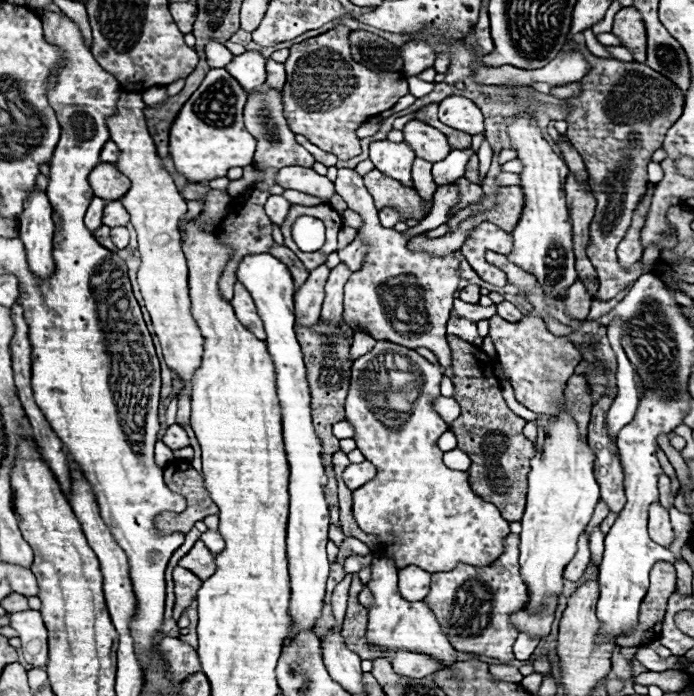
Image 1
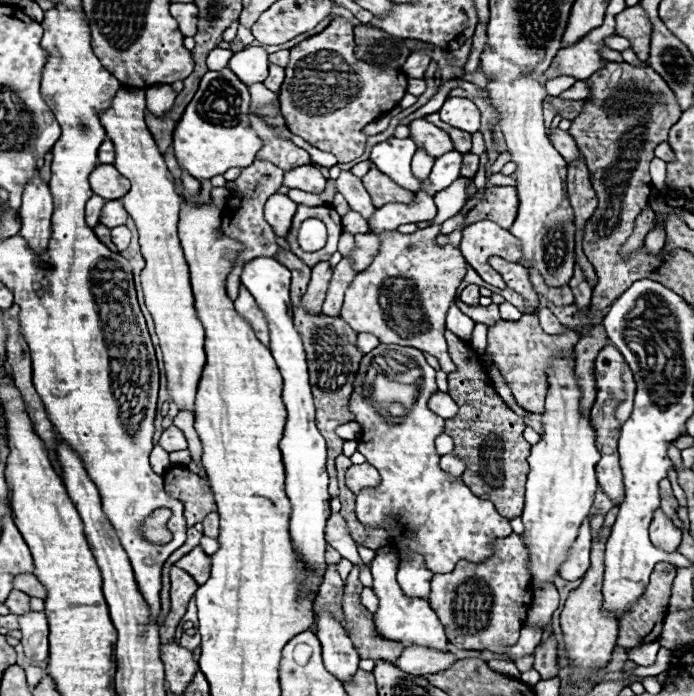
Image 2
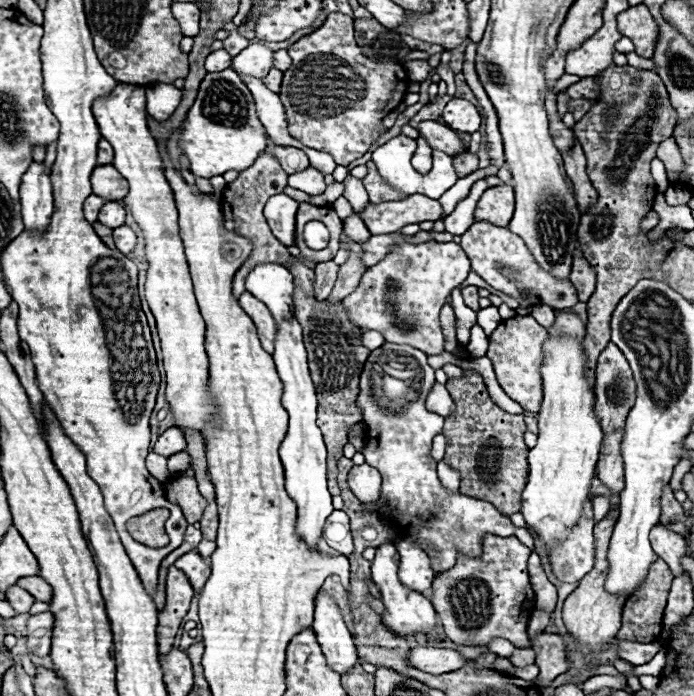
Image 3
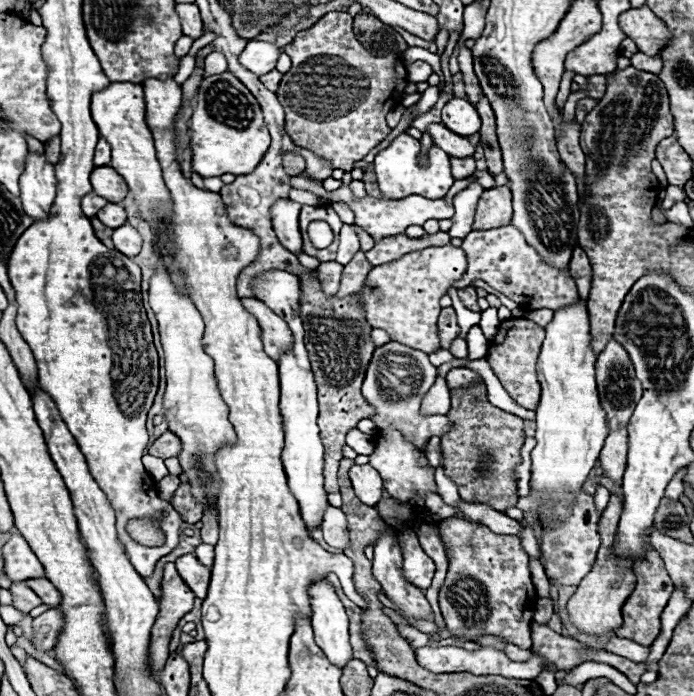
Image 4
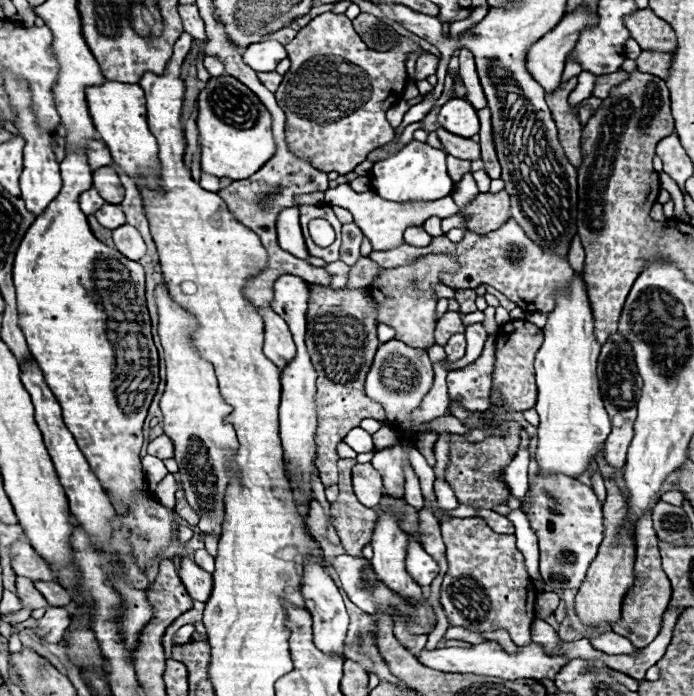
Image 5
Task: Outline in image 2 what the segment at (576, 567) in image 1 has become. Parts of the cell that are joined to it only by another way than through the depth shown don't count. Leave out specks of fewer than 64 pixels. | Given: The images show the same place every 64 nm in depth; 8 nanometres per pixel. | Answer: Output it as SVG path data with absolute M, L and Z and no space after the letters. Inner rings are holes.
M586 520L582 526L580 526L580 532L578 532L578 538L568 554L568 558L564 560L562 568L560 568L560 576L564 580L578 580L586 574L588 566L590 566L590 544L592 544L592 538L590 538L590 520Z

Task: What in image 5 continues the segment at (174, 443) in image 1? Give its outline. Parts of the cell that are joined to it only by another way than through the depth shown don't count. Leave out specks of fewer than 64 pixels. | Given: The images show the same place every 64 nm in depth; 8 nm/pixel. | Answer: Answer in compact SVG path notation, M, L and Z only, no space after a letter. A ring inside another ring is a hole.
M162 434L162 436L158 436L156 440L152 440L152 442L148 444L148 454L156 456L156 458L160 458L160 460L172 458L172 456L174 456L174 444L172 444L172 440L170 440L166 434Z

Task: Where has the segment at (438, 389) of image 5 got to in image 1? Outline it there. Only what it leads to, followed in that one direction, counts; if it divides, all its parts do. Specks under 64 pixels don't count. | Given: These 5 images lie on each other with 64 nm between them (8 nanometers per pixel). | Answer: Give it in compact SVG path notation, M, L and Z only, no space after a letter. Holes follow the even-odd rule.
M440 396L440 398L436 400L436 412L438 412L448 424L452 424L452 422L460 416L460 406L458 406L456 400L446 398L446 396Z

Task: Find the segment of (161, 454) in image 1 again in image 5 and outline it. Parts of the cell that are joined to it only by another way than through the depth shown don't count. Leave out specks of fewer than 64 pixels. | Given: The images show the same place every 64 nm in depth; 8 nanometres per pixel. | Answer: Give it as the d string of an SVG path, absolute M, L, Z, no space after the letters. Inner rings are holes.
M146 454L146 456L142 458L142 466L144 466L144 478L146 478L144 486L146 486L148 490L154 490L156 484L168 474L164 462L158 460L156 456L150 456L150 454Z

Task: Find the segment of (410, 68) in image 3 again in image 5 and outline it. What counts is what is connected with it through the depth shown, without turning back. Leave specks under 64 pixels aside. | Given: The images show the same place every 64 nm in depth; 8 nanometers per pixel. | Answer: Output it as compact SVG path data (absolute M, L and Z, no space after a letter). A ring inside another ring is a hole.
M424 54L418 58L416 62L416 72L414 72L414 80L426 80L428 76L436 74L436 68L438 68L438 58L432 56L432 54Z

